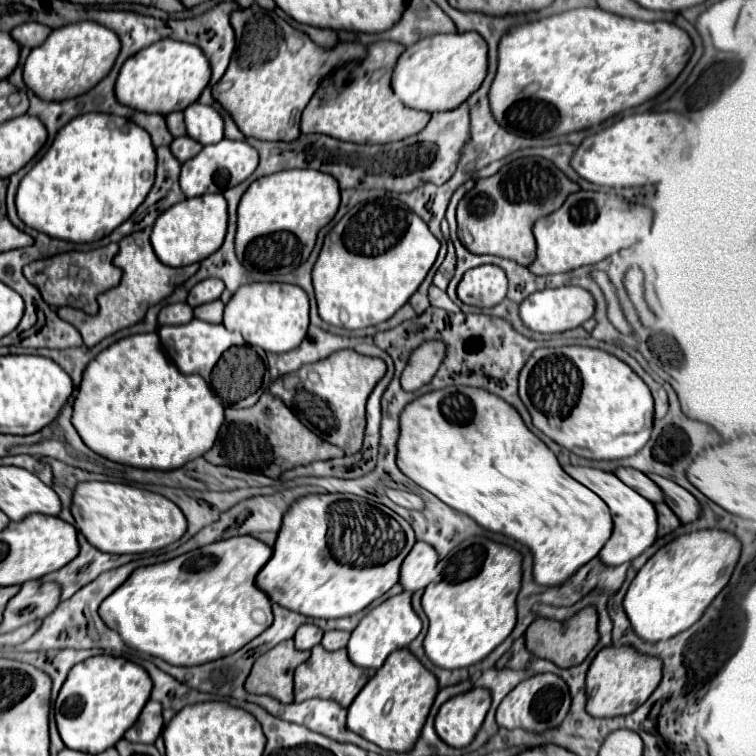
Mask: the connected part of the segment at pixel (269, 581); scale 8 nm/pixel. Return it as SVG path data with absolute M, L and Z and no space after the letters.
M350 493L306 495L284 515L274 553L256 585L272 603L306 617L348 617L398 583L400 565L414 541L410 523L374 499Z

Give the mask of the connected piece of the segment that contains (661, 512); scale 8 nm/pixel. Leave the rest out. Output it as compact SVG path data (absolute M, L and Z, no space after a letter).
M664 501L656 503L656 511L658 511L658 535L660 537L668 535L680 525L680 519L674 515L674 511Z

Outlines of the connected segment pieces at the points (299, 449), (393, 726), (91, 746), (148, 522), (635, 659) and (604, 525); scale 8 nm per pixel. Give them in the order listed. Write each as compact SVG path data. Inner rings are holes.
M264 393L258 403L248 409L226 407L220 435L214 447L204 455L204 459L212 465L226 465L278 479L284 471L298 465L308 465L312 461L324 461L342 455L344 453L338 447L332 447L330 443L324 443L318 435L312 435L312 431L308 431L280 399Z
M396 651L348 707L348 729L390 751L410 751L438 693L438 679L408 651Z
M98 655L78 663L68 673L54 705L64 745L90 755L98 755L100 751L114 747L138 719L142 707L150 699L150 691L152 679L146 669L124 657Z
M78 483L72 499L72 515L76 529L88 539L88 543L92 543L98 551L116 555L162 549L178 541L186 531L186 517L176 503L158 493L124 483Z
M630 645L626 647L604 647L592 661L586 677L586 695L588 705L586 711L592 717L618 717L628 715L638 709L658 687L662 679L662 661L658 657L650 657L638 653Z
M450 385L450 387L444 387L444 389L438 389L438 391L430 391L430 393L424 393L420 395L418 399L414 399L412 403L408 403L402 413L400 413L400 439L396 443L396 449L398 449L398 455L396 455L396 465L398 469L410 477L416 485L420 485L422 489L434 493L440 501L444 501L448 507L460 511L460 513L466 513L470 515L478 525L490 529L490 531L496 531L496 533L504 533L524 545L530 547L532 555L534 555L534 581L538 585L546 585L546 587L552 587L552 585L562 585L570 575L574 575L584 563L588 563L590 559L594 559L600 549L604 547L604 543L610 539L612 535L612 517L610 517L610 509L608 505L602 503L602 499L590 491L588 487L584 487L582 483L578 483L576 479L572 479L558 463L556 455L524 425L524 421L520 419L520 413L504 403L498 395L492 395L488 391L482 391L482 389L476 389L476 387L464 387L464 385Z

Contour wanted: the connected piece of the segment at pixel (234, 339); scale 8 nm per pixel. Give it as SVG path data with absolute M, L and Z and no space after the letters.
M192 319L186 325L172 325L172 327L158 327L158 335L162 341L162 349L166 355L176 363L180 373L198 373L204 379L208 379L212 367L220 359L220 355L232 347L232 345L244 345L244 339L240 333L230 333L226 331L224 325L212 325L204 323L200 319Z

